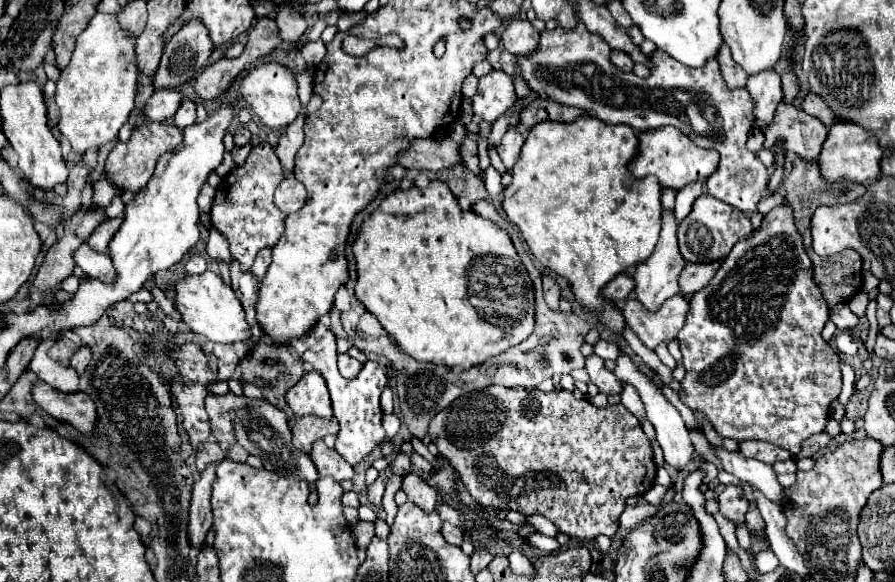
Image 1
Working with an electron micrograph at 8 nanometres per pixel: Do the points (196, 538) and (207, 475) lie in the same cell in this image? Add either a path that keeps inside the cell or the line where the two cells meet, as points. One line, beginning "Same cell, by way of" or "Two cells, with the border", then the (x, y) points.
Same cell, by way of (196, 513)

